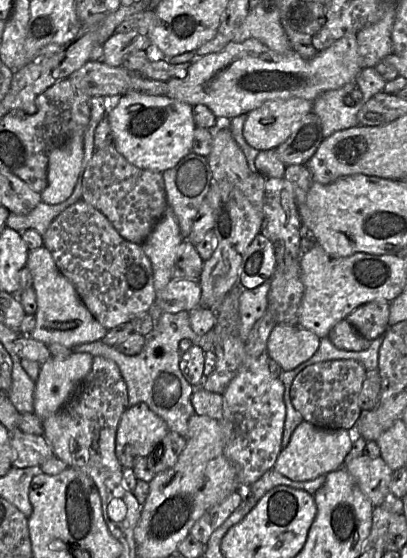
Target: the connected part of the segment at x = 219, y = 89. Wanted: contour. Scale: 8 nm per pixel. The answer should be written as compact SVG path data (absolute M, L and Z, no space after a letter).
M348 33L335 41L330 47L319 51L313 58L305 59L293 49L278 53L255 38L243 42L230 41L221 51L198 57L191 62L184 78L171 78L167 83L166 96L187 103L191 106L203 104L217 117L216 127L230 124L230 120L240 114L246 114L270 99L289 99L293 97L314 101L316 97L328 90L356 82L356 77L362 70L360 66L359 49L356 42L357 33Z

